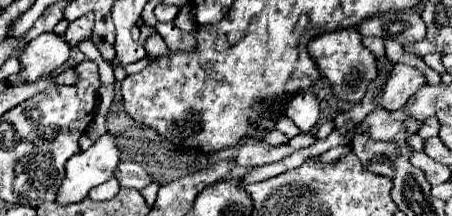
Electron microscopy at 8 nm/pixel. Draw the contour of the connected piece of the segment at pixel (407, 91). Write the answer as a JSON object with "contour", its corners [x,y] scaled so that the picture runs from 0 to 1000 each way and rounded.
{"contour":[[[876,296],[850,398],[850,454],[841,491],[854,509],[885,509],[938,389],[947,380],[934,324],[903,296]]]}

